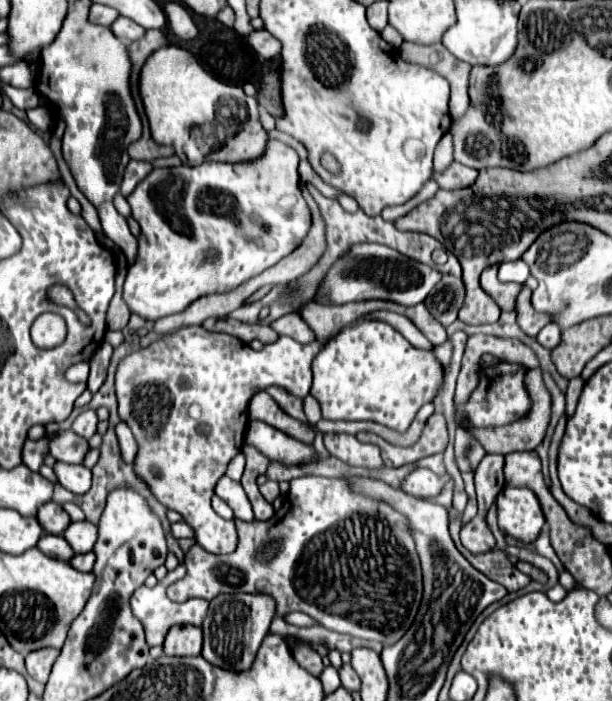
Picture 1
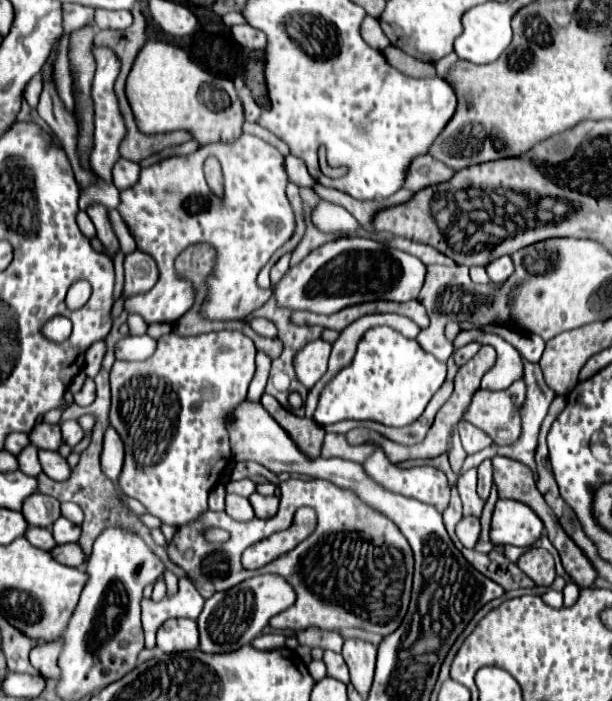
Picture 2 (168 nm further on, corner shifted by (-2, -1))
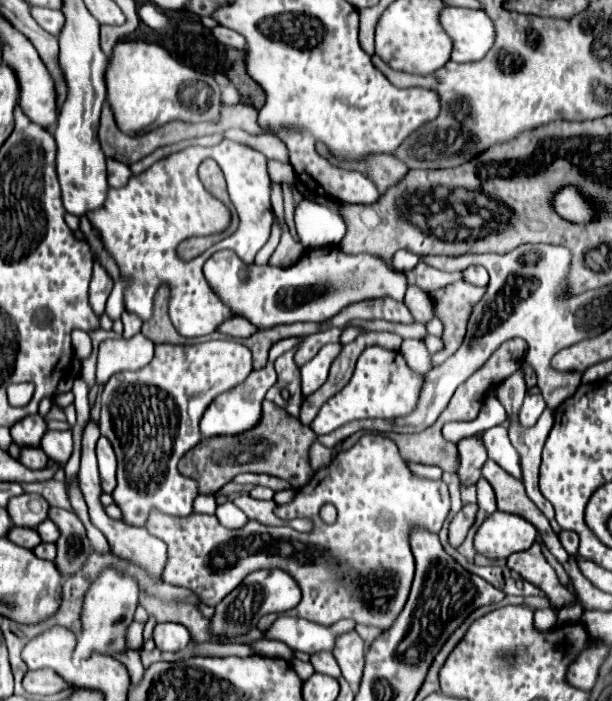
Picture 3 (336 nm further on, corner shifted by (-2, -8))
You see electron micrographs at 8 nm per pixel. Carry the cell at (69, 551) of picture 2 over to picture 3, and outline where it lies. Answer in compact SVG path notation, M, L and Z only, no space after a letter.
M40 542L32 552L38 554L42 560L54 560L54 556L56 556L56 546L54 546L54 544L48 544L48 542Z

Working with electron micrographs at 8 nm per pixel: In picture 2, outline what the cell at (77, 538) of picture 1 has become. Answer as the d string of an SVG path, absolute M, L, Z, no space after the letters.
M60 517L60 519L56 521L56 525L52 525L50 531L52 531L52 535L56 537L56 543L58 543L58 545L78 543L80 533L82 533L82 529L80 529L78 525L74 525L72 521L68 521L68 519L64 519L64 517Z

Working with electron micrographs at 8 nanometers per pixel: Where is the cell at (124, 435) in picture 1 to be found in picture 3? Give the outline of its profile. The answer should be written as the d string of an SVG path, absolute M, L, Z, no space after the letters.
M100 436L96 442L96 456L100 468L100 486L106 494L112 494L112 490L116 488L116 456L104 436Z

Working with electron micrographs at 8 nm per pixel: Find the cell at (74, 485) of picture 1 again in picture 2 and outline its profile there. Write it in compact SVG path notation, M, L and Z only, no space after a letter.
M38 451L38 457L40 457L40 463L42 463L42 471L54 479L54 481L68 481L70 475L72 475L72 469L70 465L66 463L66 459L60 455L60 453L54 453L54 451Z

